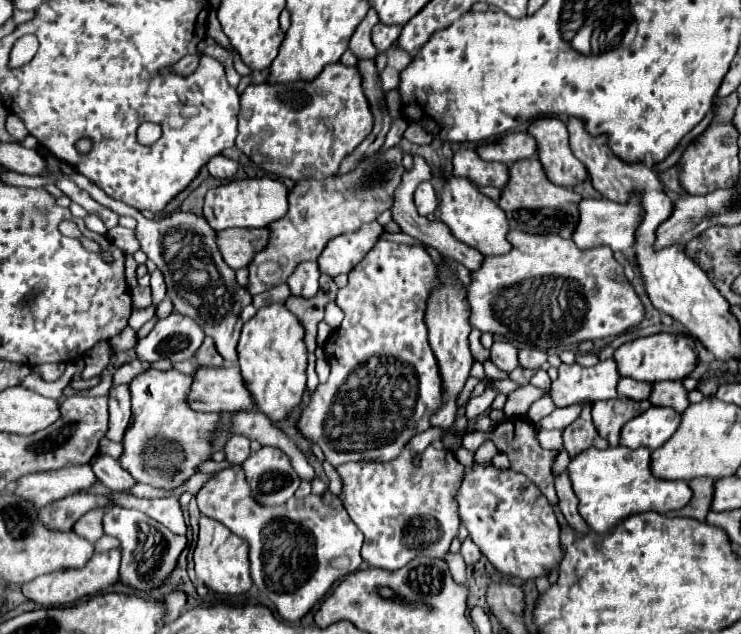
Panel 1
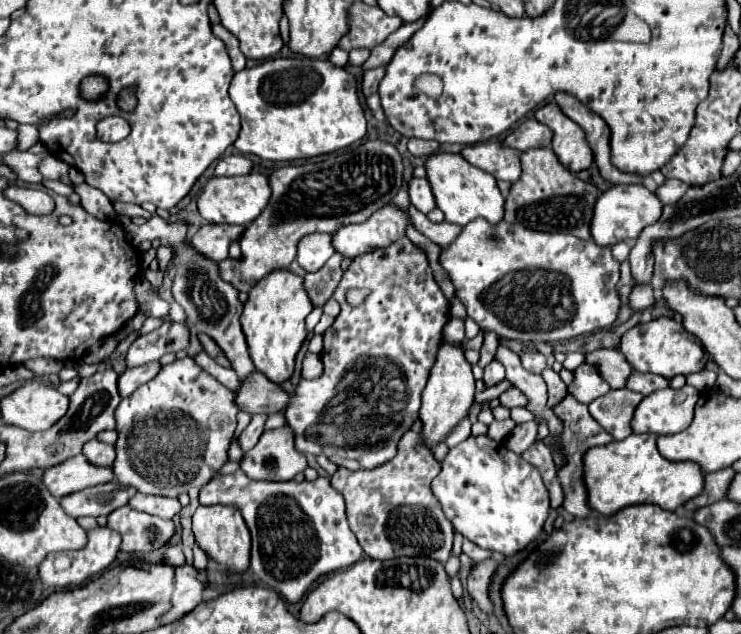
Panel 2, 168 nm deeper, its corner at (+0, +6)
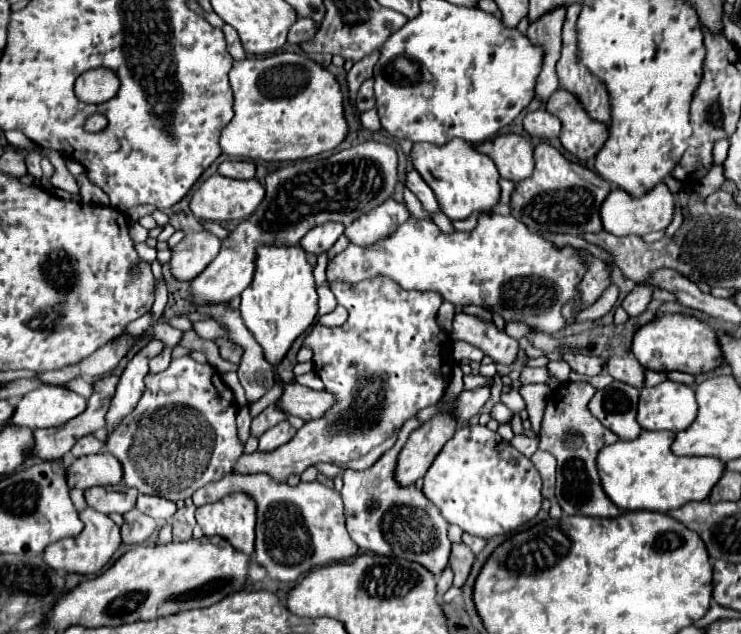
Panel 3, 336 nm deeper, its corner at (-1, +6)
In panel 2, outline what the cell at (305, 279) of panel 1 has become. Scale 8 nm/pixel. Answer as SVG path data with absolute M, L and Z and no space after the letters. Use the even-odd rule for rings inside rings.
M310 234L304 236L302 242L298 244L298 254L296 260L306 272L318 272L326 260L334 254L332 248L332 236L330 234Z

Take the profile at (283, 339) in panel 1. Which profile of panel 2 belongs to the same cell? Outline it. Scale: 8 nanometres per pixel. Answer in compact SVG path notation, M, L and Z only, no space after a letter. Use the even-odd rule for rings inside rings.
M276 270L264 276L248 296L244 312L240 316L242 330L248 342L250 358L258 372L262 372L270 382L282 384L294 374L296 354L306 340L304 320L312 312L312 302L302 286L302 278L290 274L288 270Z

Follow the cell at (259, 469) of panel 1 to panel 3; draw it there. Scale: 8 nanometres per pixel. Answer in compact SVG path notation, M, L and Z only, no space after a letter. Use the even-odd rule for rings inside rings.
M283 420L281 424L269 428L269 430L261 436L261 446L259 446L259 450L261 450L261 452L269 452L269 450L275 450L275 448L283 446L285 442L289 442L289 440L295 436L295 432L297 432L297 430L295 430L287 420Z

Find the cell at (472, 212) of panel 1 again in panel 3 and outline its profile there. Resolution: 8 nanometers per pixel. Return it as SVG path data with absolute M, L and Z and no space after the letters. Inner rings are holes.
M459 138L437 146L437 144L413 144L411 162L421 178L435 192L441 212L451 220L463 220L475 210L489 212L499 200L499 172L487 154L479 154L473 144Z

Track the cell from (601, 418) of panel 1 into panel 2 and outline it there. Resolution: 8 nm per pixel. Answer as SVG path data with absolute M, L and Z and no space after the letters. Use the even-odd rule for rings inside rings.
M610 390L608 394L590 402L590 414L608 434L612 434L616 440L622 440L632 434L630 420L640 400L642 394L634 394L632 390Z

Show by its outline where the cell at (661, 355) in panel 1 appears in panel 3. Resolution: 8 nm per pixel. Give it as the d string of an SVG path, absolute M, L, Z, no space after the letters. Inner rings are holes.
M665 314L641 326L633 338L631 354L639 360L643 368L657 372L681 370L693 376L701 372L711 372L725 362L719 346L719 332L709 322L703 322L691 314Z

